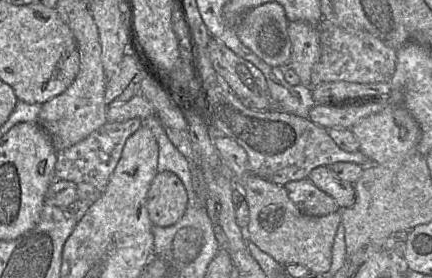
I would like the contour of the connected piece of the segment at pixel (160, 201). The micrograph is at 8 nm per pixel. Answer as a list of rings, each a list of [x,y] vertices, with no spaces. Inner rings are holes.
[[[170,171],[158,172],[146,195],[146,208],[153,226],[174,225],[184,214],[188,196],[179,177]]]

